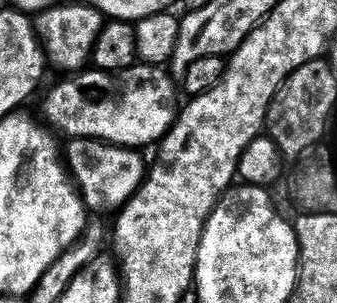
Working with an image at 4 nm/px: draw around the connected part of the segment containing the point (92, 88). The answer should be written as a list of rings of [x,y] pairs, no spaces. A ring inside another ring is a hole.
[[[135,65],[128,71],[117,73],[103,73],[97,69],[90,69],[69,81],[62,81],[66,83],[60,84],[59,87],[52,88],[50,96],[46,99],[46,113],[54,121],[53,126],[67,131],[67,136],[76,139],[102,139],[105,143],[114,143],[118,147],[146,149],[149,143],[161,144],[180,114],[179,88],[175,80],[173,83],[166,73],[161,67],[145,65]]]

